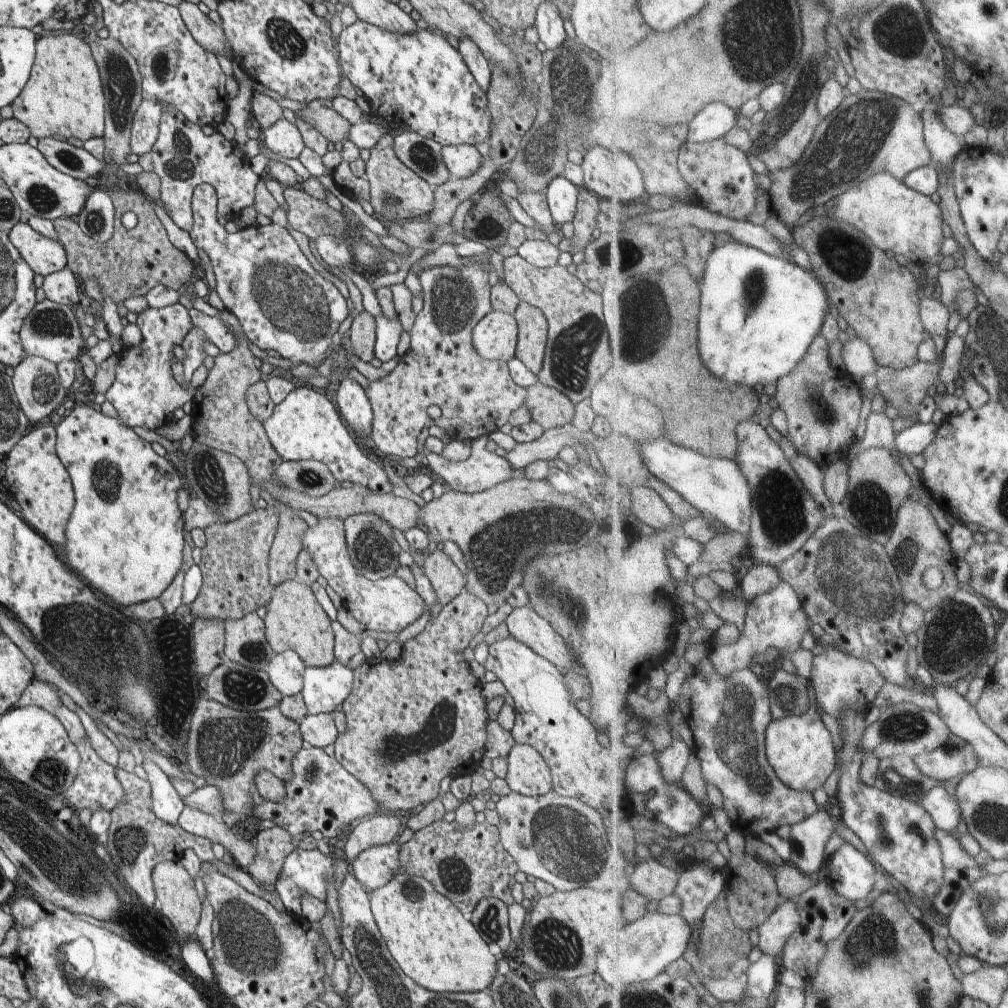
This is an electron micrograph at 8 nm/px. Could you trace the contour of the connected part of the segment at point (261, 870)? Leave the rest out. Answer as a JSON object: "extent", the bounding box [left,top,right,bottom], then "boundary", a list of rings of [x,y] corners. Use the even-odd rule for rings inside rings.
{"extent":[244,825,295,885],"boundary":[[[276,825],[258,832],[254,843],[256,844],[254,862],[244,871],[260,885],[276,882],[286,855],[295,849],[291,834],[285,828]]]}

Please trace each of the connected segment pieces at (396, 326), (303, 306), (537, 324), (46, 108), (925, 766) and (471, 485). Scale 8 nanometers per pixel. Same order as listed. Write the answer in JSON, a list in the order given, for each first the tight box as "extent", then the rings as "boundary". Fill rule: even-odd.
[{"extent":[374,313,403,362],"boundary":[[[384,313],[375,318],[376,320],[376,340],[374,356],[381,362],[387,362],[397,355],[396,346],[400,342],[403,326],[396,320],[388,320]]]},{"extent":[189,184,349,368],"boundary":[[[210,184],[196,186],[191,206],[194,214],[194,224],[189,232],[191,239],[195,247],[204,250],[210,258],[216,276],[216,292],[228,312],[238,318],[248,340],[261,350],[274,350],[291,362],[314,368],[318,368],[328,357],[333,357],[336,350],[332,348],[332,336],[349,315],[346,298],[330,280],[314,270],[287,226],[261,227],[255,224],[230,234],[219,222],[217,194]]]},{"extent":[513,301,546,375],"boundary":[[[521,301],[513,316],[519,328],[515,357],[537,375],[542,368],[546,350],[546,317],[539,308]]]},{"extent":[10,32,105,142],"boundary":[[[48,32],[38,37],[35,44],[35,61],[30,78],[22,92],[12,101],[10,108],[18,121],[28,126],[30,134],[37,139],[50,136],[78,138],[85,142],[90,138],[103,138],[105,132],[104,88],[92,50],[86,40],[71,32]]]},{"extent":[916,732,984,781],"boundary":[[[954,732],[946,744],[934,752],[917,756],[916,762],[926,774],[944,781],[960,775],[965,777],[984,766],[976,746]]]},{"extent":[423,435,512,494],"boundary":[[[482,435],[470,440],[471,453],[464,462],[452,462],[444,456],[440,456],[435,452],[426,450],[425,444],[423,445],[423,452],[428,459],[428,465],[425,469],[435,479],[441,481],[446,488],[450,490],[458,490],[463,493],[474,494],[488,490],[493,486],[506,482],[512,479],[512,464],[506,460],[505,457],[499,456],[498,454],[488,451],[486,449],[486,443],[489,441],[488,435]]]}]

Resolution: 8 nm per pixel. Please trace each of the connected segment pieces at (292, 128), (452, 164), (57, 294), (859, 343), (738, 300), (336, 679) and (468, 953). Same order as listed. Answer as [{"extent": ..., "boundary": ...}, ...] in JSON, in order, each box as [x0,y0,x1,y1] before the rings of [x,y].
[{"extent":[261,117,305,160],"boundary":[[[284,117],[266,130],[262,130],[261,137],[268,151],[270,150],[276,156],[282,156],[286,160],[298,158],[305,147],[297,125],[290,123]]]},{"extent":[442,145,483,179],"boundary":[[[474,145],[443,146],[442,160],[451,177],[465,179],[474,176],[482,166],[483,156]]]},{"extent":[43,266,82,308],"boundary":[[[68,266],[44,277],[43,285],[46,299],[50,299],[60,305],[75,308],[82,301],[82,294],[78,289],[78,282],[74,273]]]},{"extent":[842,338,882,378],"boundary":[[[863,338],[849,341],[842,352],[846,368],[858,378],[876,374],[882,368],[874,347]]]},{"extent":[700,238,832,384],"boundary":[[[732,238],[712,253],[706,276],[701,280],[703,311],[700,342],[702,354],[714,374],[740,384],[780,384],[808,356],[816,338],[823,334],[832,308],[831,293],[817,274],[788,257],[772,255]]]},{"extent":[301,660,354,715],"boundary":[[[338,660],[322,667],[305,667],[301,694],[308,715],[332,713],[353,687],[354,670]]]},{"extent":[370,872,498,993],"boundary":[[[404,872],[403,874],[397,874],[392,877],[392,880],[386,884],[386,886],[381,886],[378,890],[374,890],[370,894],[371,911],[376,922],[376,926],[392,955],[392,958],[397,962],[397,965],[404,971],[406,976],[409,976],[416,984],[422,986],[426,990],[432,991],[434,993],[444,993],[444,992],[474,992],[474,991],[485,991],[489,989],[494,976],[497,973],[498,960],[492,955],[492,952],[488,949],[488,944],[482,940],[482,936],[478,934],[478,930],[474,928],[472,921],[467,919],[463,912],[451,901],[442,896],[439,891],[435,889],[433,884],[430,884],[425,878],[416,876],[414,874],[408,874]]]}]

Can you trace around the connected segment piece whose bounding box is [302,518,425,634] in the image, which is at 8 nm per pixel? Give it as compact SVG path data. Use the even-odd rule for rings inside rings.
M319 518L316 526L309 526L304 532L302 544L312 556L320 576L328 581L332 590L344 600L343 604L350 614L360 624L364 624L368 631L396 634L418 620L424 613L424 600L401 578L390 575L372 582L354 568L344 538L344 521L340 518Z

